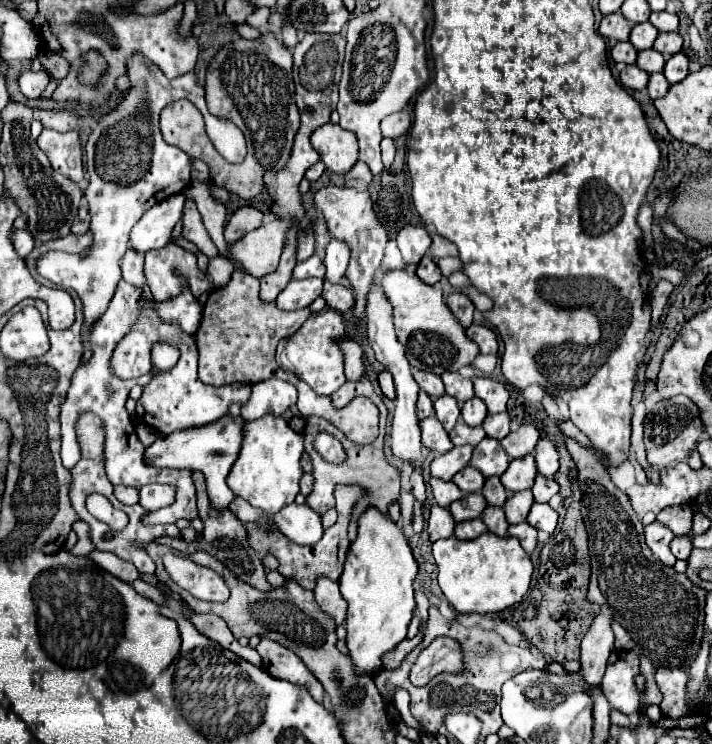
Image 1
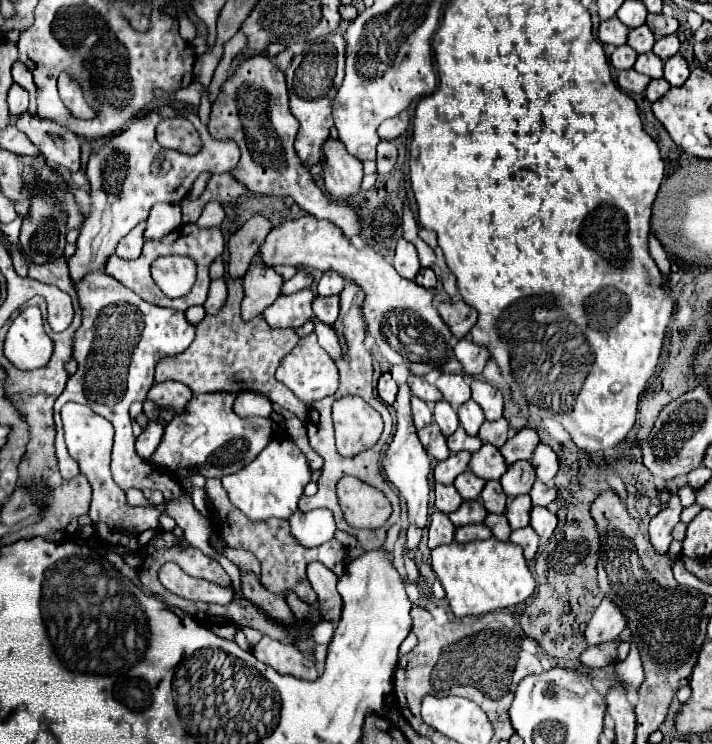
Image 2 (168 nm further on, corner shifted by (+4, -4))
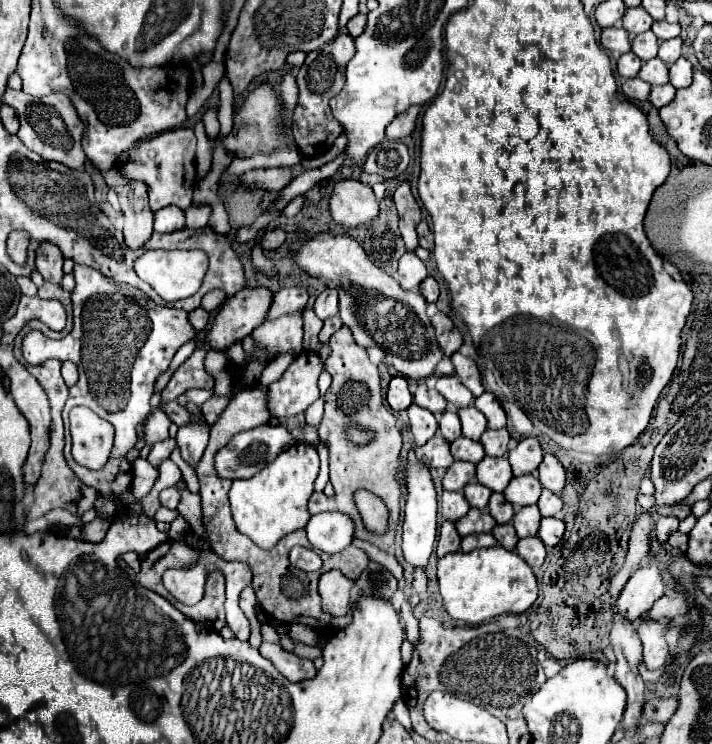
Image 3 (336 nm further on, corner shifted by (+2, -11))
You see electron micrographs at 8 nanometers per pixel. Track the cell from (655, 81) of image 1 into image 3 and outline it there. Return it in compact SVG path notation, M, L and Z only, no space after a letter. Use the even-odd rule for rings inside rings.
M665 84L665 86L653 86L651 88L651 96L649 100L653 102L655 108L663 108L665 104L669 104L673 98L675 98L675 88L671 84Z

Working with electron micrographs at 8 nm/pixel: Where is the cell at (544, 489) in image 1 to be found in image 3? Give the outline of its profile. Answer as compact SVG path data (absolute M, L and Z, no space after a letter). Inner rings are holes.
M543 490L541 498L539 498L539 510L543 516L555 516L559 510L563 508L563 500L559 496L555 496L549 490Z

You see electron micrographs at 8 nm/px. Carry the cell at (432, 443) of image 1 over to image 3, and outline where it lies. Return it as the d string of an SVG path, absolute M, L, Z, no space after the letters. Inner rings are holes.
M441 434L433 436L425 446L417 448L415 452L427 468L449 468L455 462L449 452L449 442Z

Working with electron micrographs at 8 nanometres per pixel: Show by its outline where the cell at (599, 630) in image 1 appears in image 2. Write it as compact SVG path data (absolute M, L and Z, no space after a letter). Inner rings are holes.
M603 599L601 605L595 609L591 621L587 623L585 641L589 647L609 643L609 641L617 639L623 629L625 629L623 613L619 613L619 609L615 609L615 605L611 605L611 601Z

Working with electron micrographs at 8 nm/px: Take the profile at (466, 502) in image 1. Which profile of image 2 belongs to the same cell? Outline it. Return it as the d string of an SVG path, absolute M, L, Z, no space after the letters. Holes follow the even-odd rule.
M473 499L473 501L463 501L459 505L459 509L449 513L449 519L455 527L463 527L463 525L469 525L469 523L483 523L485 515L487 515L487 511L485 511L483 503Z

